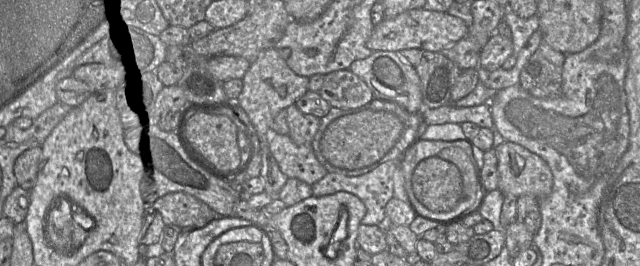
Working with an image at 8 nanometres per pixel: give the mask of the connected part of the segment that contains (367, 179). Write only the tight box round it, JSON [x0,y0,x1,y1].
[311,161,399,226]

